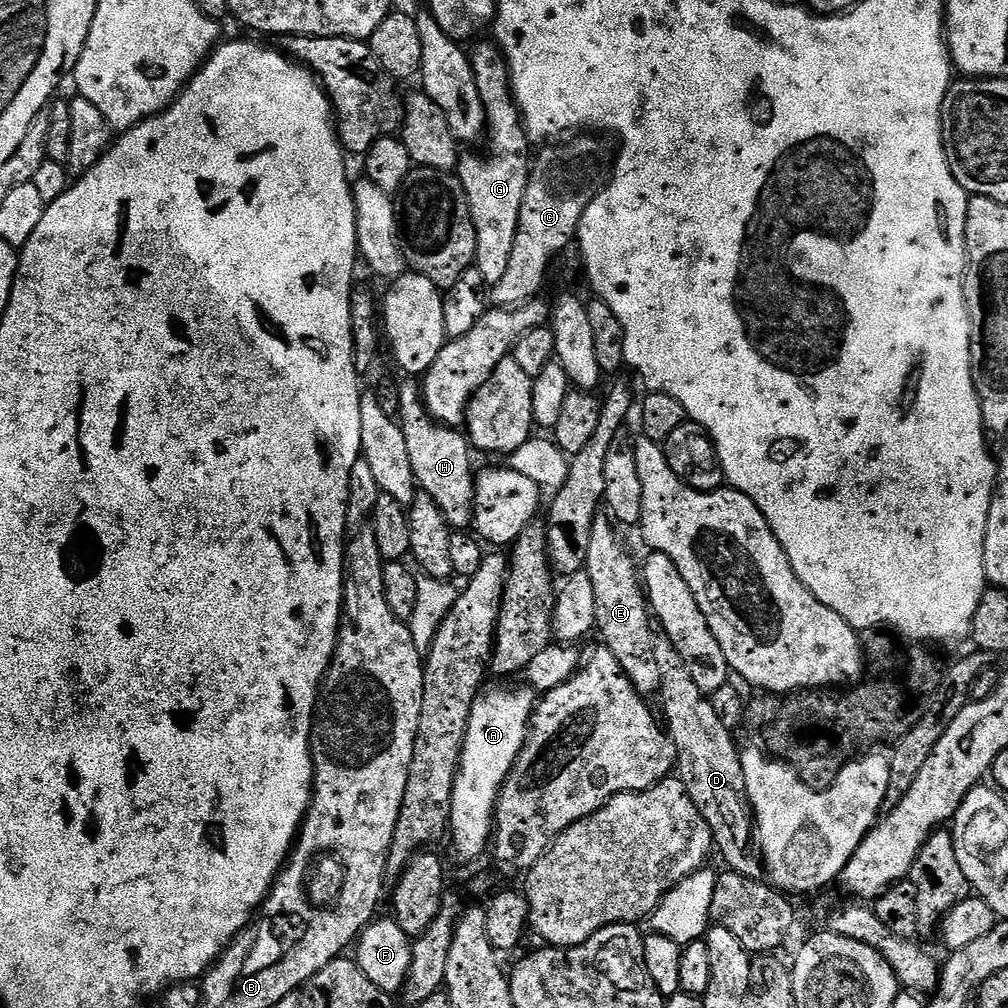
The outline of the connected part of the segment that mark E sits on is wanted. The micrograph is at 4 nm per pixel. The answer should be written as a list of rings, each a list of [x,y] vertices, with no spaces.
[[[597,515],[591,527],[590,544],[587,546],[585,572],[593,583],[595,629],[602,636],[603,647],[614,654],[636,692],[642,697],[650,698],[659,693],[661,686],[661,674],[653,650],[655,633],[652,618],[637,565],[635,568],[615,530],[617,531],[613,521],[607,515]]]

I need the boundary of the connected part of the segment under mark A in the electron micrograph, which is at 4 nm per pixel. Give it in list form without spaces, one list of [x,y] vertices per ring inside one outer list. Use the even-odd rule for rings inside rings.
[[[527,686],[521,688],[488,688],[485,687],[476,697],[470,722],[464,739],[464,749],[460,755],[460,768],[456,772],[456,781],[452,787],[452,818],[450,821],[450,841],[452,848],[464,860],[476,860],[490,844],[494,831],[496,799],[500,797],[500,788],[510,774],[518,754],[528,737],[528,724],[532,720],[532,711],[538,703],[537,693]]]

